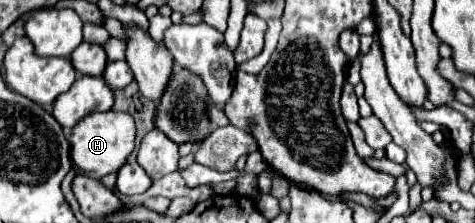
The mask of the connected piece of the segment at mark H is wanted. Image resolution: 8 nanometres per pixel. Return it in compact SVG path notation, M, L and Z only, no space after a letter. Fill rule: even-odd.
M104 111L104 113L90 113L86 115L70 135L70 157L78 173L102 179L108 173L116 173L128 159L134 149L134 119L122 111Z

